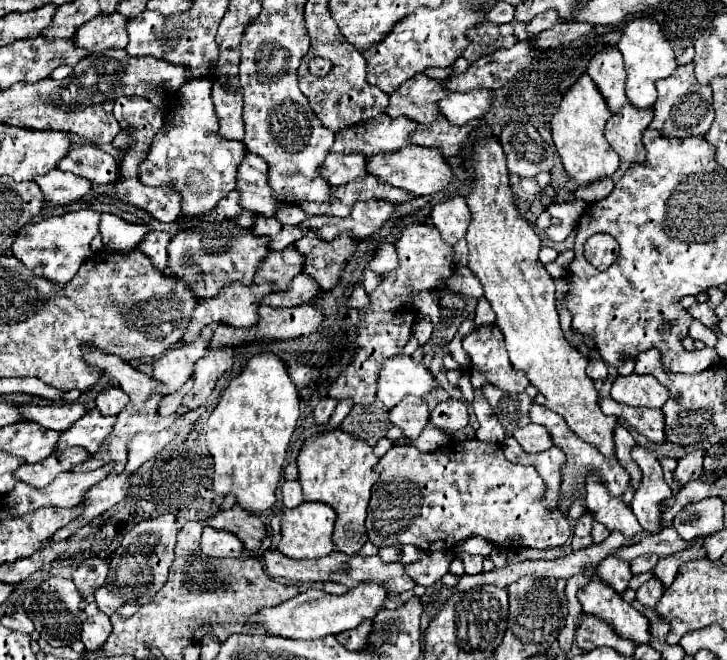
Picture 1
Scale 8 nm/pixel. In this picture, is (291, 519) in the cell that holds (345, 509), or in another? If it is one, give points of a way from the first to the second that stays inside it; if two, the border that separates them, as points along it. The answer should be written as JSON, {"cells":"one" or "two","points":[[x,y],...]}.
{"cells":"two","points":[[305,501],[323,502],[331,506],[334,512],[336,512],[336,523],[332,536],[335,551]]}

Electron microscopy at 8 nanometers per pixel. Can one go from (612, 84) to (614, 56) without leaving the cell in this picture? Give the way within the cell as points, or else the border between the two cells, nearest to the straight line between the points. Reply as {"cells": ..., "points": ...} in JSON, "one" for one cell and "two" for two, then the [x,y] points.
{"cells":"one","points":[[605,75]]}

